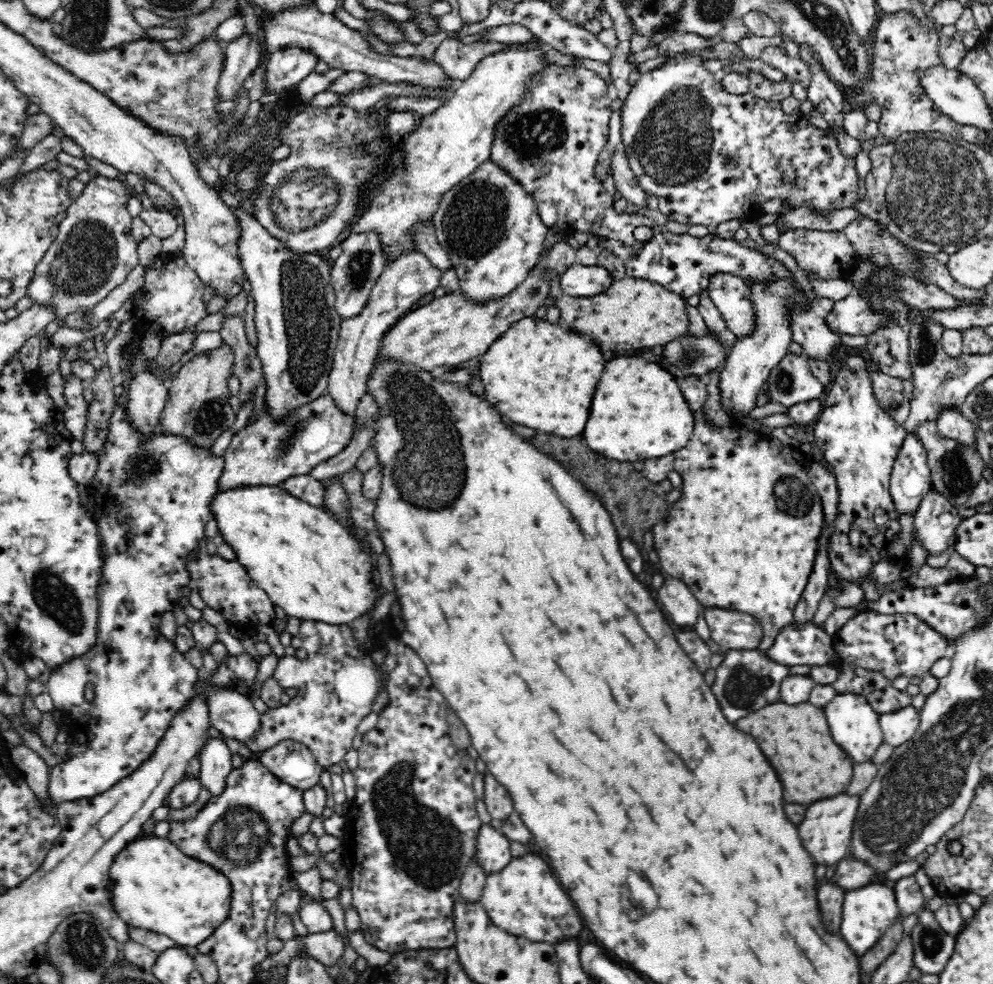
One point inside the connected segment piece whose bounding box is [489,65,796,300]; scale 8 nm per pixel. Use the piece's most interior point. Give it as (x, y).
(549, 143)

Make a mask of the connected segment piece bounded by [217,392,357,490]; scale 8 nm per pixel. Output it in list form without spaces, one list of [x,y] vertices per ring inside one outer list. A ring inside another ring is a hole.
[[[324,392],[323,396],[312,403],[299,407],[280,420],[272,418],[266,407],[266,401],[263,403],[261,415],[253,423],[248,421],[246,426],[234,434],[230,446],[223,454],[223,471],[217,484],[221,490],[236,488],[242,484],[243,486],[274,486],[281,484],[290,476],[309,474],[311,468],[314,468],[316,464],[329,462],[332,457],[340,454],[354,437],[357,417],[346,415],[344,411],[341,411],[327,392]]]

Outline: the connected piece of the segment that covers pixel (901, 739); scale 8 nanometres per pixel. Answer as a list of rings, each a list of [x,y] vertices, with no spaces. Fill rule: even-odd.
[[[912,705],[879,715],[885,744],[897,747],[907,744],[919,727],[920,715]]]

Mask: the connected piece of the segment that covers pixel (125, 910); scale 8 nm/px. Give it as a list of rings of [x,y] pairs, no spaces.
[[[148,836],[134,839],[114,859],[109,870],[110,903],[120,918],[131,927],[162,932],[177,942],[177,946],[197,947],[204,942],[230,914],[232,886],[226,876],[210,864],[186,855],[168,839]]]

